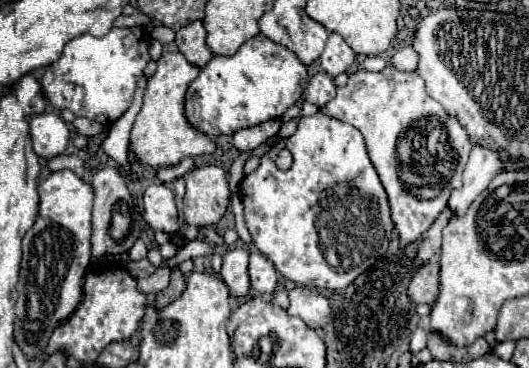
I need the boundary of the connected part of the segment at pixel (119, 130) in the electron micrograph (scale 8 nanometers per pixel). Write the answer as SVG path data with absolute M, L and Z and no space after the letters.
M145 77L139 81L137 91L135 91L135 99L133 105L123 113L121 119L117 119L107 135L107 139L103 141L103 149L105 153L119 165L123 165L123 169L127 171L127 145L129 145L129 133L133 127L133 121L137 117L137 113L141 111L143 105L143 91L145 91Z

